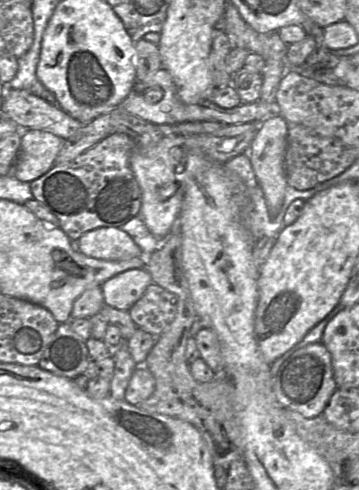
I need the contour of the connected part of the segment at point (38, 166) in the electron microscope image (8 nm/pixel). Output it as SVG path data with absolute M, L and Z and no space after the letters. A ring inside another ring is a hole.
M26 129L12 175L20 181L29 183L41 177L55 164L64 140L45 130Z

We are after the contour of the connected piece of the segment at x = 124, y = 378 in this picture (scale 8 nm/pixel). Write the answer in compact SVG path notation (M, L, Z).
M125 340L119 346L113 348L115 348L112 350L115 369L110 380L109 397L115 400L124 400L129 381L138 365L133 360Z

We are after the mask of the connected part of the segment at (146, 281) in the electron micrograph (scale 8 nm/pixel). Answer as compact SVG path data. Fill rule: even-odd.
M146 268L128 269L101 285L104 304L129 311L152 283L152 277Z

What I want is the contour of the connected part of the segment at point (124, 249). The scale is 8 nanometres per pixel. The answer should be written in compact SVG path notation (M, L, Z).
M100 227L80 236L74 248L82 254L108 261L140 258L141 248L119 227Z

